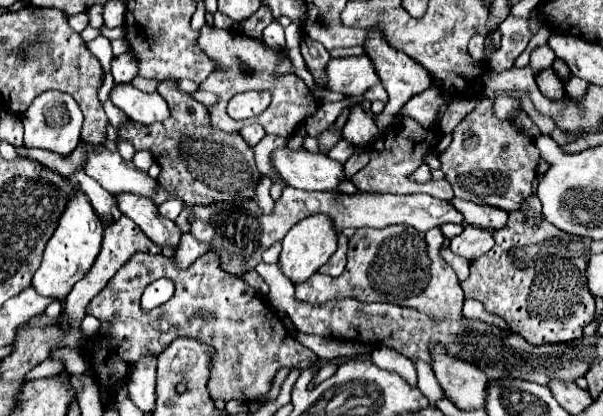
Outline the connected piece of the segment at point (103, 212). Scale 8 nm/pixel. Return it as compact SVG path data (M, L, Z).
M82 170L74 172L74 182L78 182L80 190L88 196L92 208L96 210L100 220L106 220L108 224L116 222L122 214L116 208L116 202L112 198L112 194L108 194L96 180L90 180L90 176L86 176Z

